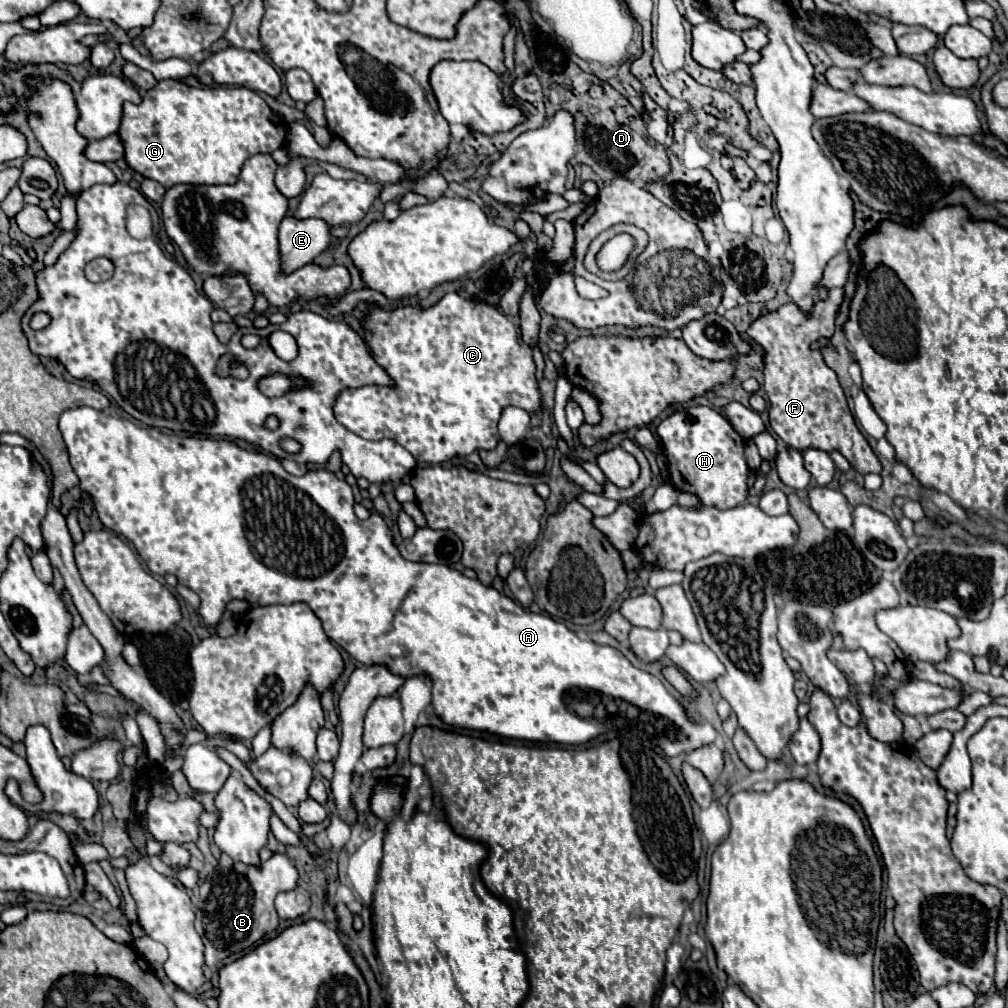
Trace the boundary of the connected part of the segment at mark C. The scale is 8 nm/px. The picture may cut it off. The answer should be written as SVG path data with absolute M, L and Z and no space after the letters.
M450 292L428 310L372 308L364 328L370 332L368 338L376 362L394 378L394 386L346 388L334 402L334 416L350 432L366 440L390 438L402 444L416 462L440 464L454 456L468 456L474 450L496 448L496 426L500 412L506 406L518 406L530 414L540 408L532 348L520 342L516 326L502 312L480 300L466 300L456 292Z

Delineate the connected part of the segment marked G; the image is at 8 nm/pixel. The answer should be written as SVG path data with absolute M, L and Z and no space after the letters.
M160 80L142 96L138 106L132 102L124 104L118 134L124 142L126 162L130 168L146 178L158 180L164 188L170 188L176 184L234 184L242 164L250 156L272 154L286 142L286 124L254 90L240 86L192 88L180 80Z

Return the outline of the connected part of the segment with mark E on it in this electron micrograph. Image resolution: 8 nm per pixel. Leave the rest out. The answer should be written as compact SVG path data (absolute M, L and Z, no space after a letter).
M284 216L280 224L280 254L282 268L292 272L304 264L310 264L322 250L336 242L330 234L330 226L322 218L304 218Z

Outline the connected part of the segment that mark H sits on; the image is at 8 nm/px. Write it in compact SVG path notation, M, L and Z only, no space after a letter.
M706 406L678 410L660 422L658 436L668 460L670 484L676 490L692 492L704 506L720 510L734 508L746 500L750 468L744 460L744 438L720 412Z

